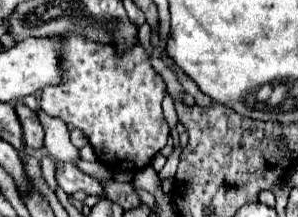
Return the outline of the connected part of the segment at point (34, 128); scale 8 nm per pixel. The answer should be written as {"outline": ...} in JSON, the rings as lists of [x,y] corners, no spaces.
{"outline":[[[16,103],[16,113],[20,117],[22,123],[22,135],[24,135],[24,143],[28,149],[42,149],[44,145],[44,131],[42,131],[42,123],[38,119],[38,115],[34,111],[30,111],[24,103]]]}

